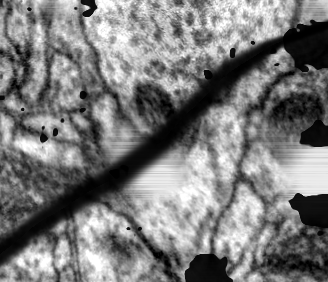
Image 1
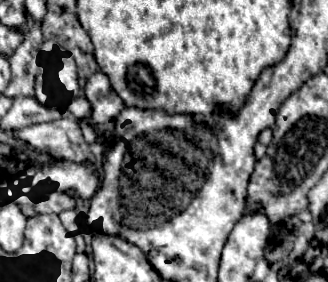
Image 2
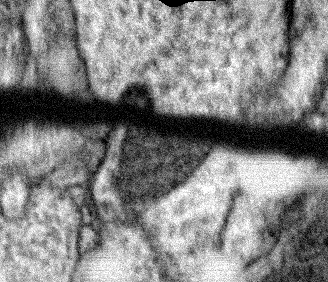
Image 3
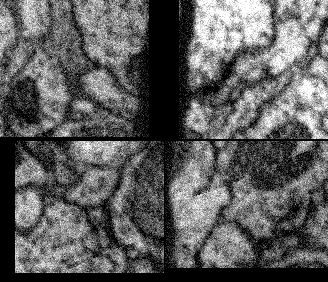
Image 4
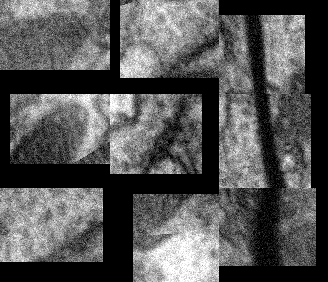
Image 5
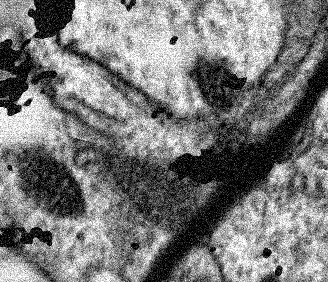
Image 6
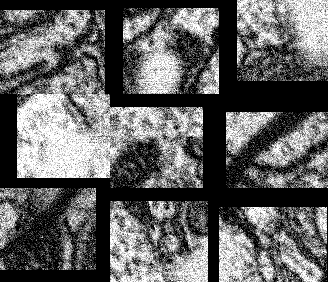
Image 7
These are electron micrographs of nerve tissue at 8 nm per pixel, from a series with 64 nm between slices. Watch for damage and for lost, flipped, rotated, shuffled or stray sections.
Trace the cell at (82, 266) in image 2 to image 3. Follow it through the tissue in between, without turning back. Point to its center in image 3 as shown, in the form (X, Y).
(88, 236)

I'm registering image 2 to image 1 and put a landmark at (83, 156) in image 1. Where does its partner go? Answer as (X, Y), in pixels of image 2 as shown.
(69, 134)

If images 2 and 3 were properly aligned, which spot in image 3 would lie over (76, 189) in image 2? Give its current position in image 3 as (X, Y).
(81, 161)

